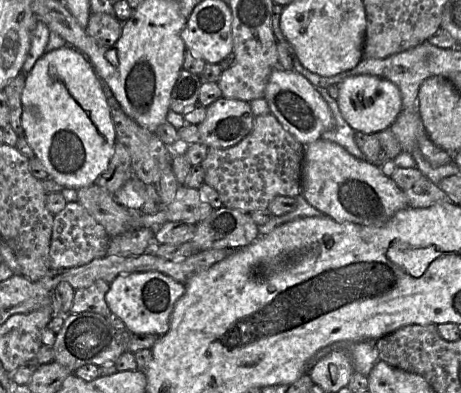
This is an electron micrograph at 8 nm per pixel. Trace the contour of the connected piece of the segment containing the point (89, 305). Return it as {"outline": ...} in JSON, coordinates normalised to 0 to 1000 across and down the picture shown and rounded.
{"outline":[[[210,712],[187,733],[163,738],[152,796],[200,794],[234,807],[241,794],[228,768],[228,748],[236,725],[223,712]]]}

